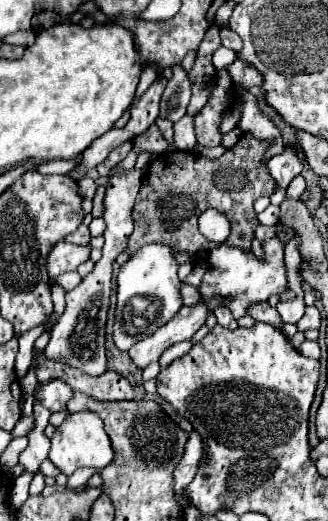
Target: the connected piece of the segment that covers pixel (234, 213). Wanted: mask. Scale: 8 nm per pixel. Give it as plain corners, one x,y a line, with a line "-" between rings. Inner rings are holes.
244,134
236,142
236,146
226,150
226,154
222,158
218,158
218,160
208,160
208,158
202,158
202,156
198,156
194,152
180,152
180,150
176,150
176,152
162,152
148,166
148,172
146,172
146,176
142,180
142,188
138,192
138,198
136,198
136,204
134,204
134,210
132,210
134,234
128,238
128,248
132,252
136,252
144,244
164,242
164,244
176,248
176,252
196,254
198,250
212,250
218,244
208,242
200,234
200,230
198,230
198,216
206,208
216,208
218,212
226,214
226,218
232,224
232,232
230,232
226,244
232,244
232,246
242,248
242,250
250,250
250,242
254,238
252,228
256,224
256,214
254,214
252,204
260,196
272,196
272,190
276,190
276,182
272,182
272,176
268,174
266,164
262,164
262,158
264,158
268,146
270,146
270,142
256,140
250,134

